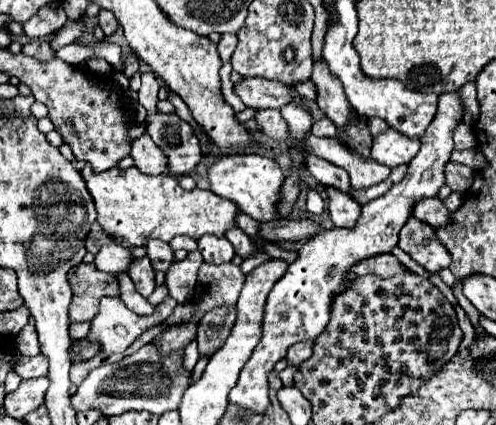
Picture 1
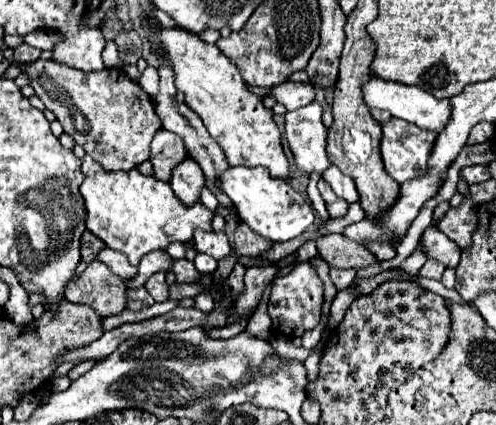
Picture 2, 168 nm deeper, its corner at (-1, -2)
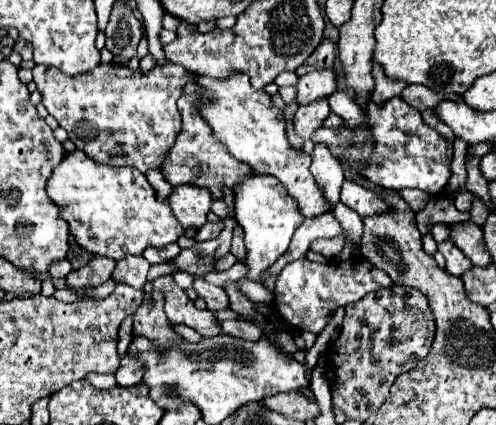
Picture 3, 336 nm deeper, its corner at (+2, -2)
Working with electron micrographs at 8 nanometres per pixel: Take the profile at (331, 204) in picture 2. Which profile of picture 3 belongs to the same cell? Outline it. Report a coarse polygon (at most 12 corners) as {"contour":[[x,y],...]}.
{"contour":[[326,142],[314,144],[310,172],[326,200],[340,200],[344,182]]}

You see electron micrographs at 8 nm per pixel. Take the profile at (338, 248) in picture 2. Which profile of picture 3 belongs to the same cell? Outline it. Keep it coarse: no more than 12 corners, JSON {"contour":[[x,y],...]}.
{"contour":[[344,236],[314,240],[312,252],[326,258],[338,256],[344,248]]}

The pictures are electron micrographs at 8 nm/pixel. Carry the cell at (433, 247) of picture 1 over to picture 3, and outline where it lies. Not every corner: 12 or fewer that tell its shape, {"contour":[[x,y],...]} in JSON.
{"contour":[[452,240],[438,244],[446,258],[446,270],[460,278],[472,262],[454,246]]}

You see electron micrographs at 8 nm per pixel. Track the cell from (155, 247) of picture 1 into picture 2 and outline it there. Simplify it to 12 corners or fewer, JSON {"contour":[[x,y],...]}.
{"contour":[[171,260],[177,282],[193,282],[201,274],[193,262]]}

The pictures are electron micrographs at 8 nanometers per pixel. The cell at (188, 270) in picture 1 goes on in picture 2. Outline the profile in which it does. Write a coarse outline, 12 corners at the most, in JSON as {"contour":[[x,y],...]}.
{"contour":[[197,254],[193,262],[201,274],[215,272],[217,260]]}

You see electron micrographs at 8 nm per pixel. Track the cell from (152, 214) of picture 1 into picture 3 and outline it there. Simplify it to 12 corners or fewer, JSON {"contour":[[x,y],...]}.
{"contour":[[62,158],[50,200],[76,244],[122,260],[186,230],[146,176]]}

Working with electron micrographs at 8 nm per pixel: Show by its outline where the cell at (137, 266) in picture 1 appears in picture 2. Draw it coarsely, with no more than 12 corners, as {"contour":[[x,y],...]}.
{"contour":[[155,272],[145,282],[155,302],[167,300],[165,272]]}

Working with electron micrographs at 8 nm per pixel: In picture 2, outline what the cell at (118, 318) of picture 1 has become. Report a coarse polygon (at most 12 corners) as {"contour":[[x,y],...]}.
{"contour":[[209,292],[195,297],[194,307],[205,312],[214,310]]}

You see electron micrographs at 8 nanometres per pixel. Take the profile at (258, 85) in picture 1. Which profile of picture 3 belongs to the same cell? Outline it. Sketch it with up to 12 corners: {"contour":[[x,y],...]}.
{"contour":[[316,70],[300,76],[298,104],[328,98],[336,90],[336,72]]}

